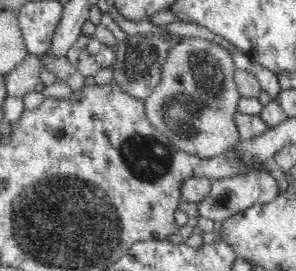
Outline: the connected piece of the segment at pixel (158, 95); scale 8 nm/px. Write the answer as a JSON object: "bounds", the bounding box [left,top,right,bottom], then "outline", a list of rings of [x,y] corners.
{"bounds":[144,37,240,158],"outline":[[[179,37],[167,50],[159,85],[144,101],[149,122],[186,153],[202,158],[227,153],[240,140],[233,121],[240,97],[233,79],[235,69],[226,47],[205,38]]]}

